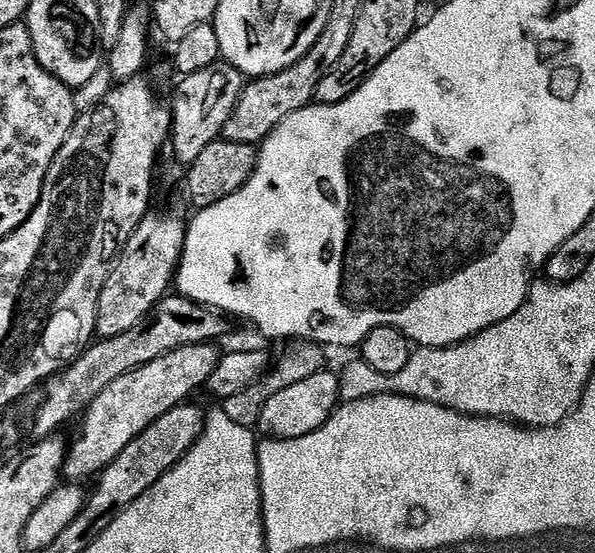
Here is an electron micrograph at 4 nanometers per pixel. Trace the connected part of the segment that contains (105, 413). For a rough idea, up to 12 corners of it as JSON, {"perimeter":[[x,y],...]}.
{"perimeter":[[214,343],[116,377],[86,408],[65,478],[100,476],[157,418],[203,390]]}

